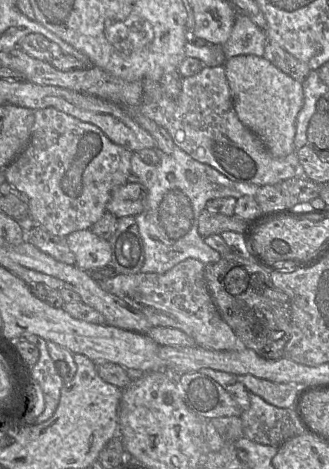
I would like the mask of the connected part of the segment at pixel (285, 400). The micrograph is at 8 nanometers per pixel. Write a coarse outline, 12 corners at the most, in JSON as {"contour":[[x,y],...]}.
{"contour":[[251,374],[237,376],[250,392],[291,408],[298,388]]}

